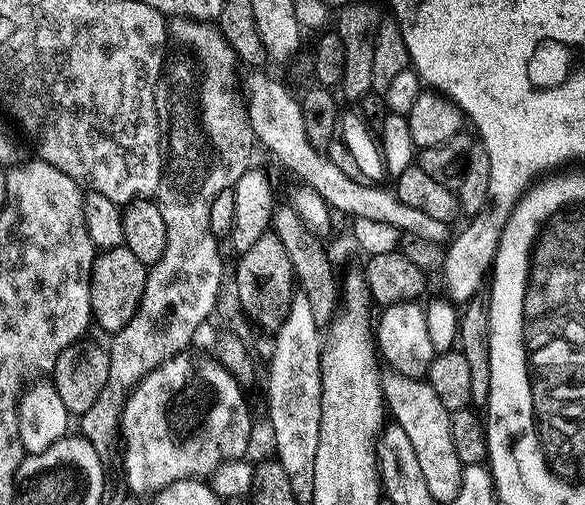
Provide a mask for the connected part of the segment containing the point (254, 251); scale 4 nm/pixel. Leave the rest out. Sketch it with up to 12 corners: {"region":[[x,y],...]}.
{"region":[[269,230],[236,266],[236,299],[275,333],[294,295],[290,258]]}

